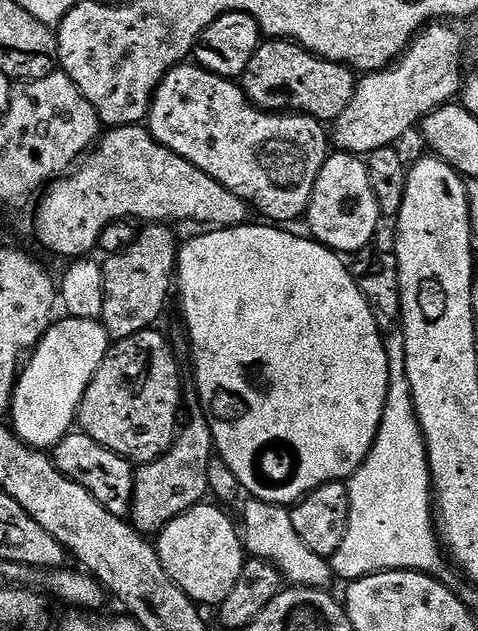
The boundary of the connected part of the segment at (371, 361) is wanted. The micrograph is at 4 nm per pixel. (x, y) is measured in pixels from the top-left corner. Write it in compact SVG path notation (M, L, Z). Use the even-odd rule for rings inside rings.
M246 223L243 225L235 225L232 227L217 227L212 231L205 231L202 237L193 237L189 242L182 244L177 250L177 267L175 270L175 289L181 292L181 313L185 316L185 325L189 328L189 341L193 344L193 369L197 372L197 393L201 396L201 405L203 415L209 421L209 426L213 432L213 444L216 452L227 463L227 467L231 467L231 471L235 471L235 479L239 479L242 490L248 494L250 498L266 501L267 503L292 506L294 503L306 497L311 491L315 491L315 487L319 487L328 481L345 481L350 478L358 467L368 457L368 453L372 450L372 445L376 441L376 435L379 431L380 420L383 418L383 409L387 403L388 395L388 361L387 351L385 350L386 338L383 336L383 330L375 323L375 315L371 315L371 307L367 307L367 299L363 299L363 291L359 291L359 287L355 283L350 266L345 265L340 256L334 253L332 249L326 245L319 244L318 241L310 239L308 236L296 237L293 233L288 233L288 228L274 227L269 223L261 223L265 225L253 225L254 223Z

